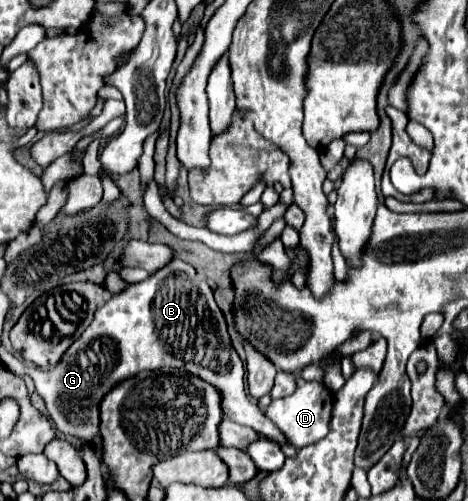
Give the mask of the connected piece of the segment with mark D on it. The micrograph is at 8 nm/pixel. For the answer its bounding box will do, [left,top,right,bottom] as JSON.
[266,377,334,449]

